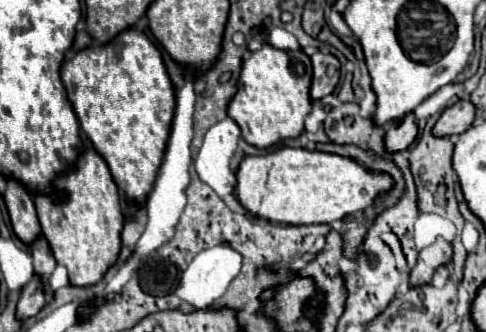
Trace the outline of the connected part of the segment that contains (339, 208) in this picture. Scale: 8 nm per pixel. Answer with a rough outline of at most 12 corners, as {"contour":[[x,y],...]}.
{"contour":[[245,156],[237,198],[275,224],[331,224],[395,186],[353,158]]}

